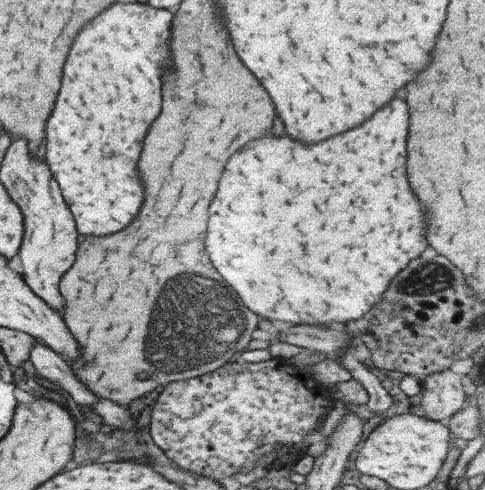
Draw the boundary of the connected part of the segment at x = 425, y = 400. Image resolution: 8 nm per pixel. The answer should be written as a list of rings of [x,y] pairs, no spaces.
[[[446,367],[443,371],[421,378],[422,399],[419,406],[425,419],[444,423],[461,409],[467,401],[459,381],[462,376],[463,374],[453,373]]]

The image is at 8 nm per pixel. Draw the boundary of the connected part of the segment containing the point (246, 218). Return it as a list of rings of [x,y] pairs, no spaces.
[[[391,98],[379,112],[373,112],[365,122],[355,126],[353,130],[341,132],[339,136],[331,136],[323,142],[301,144],[289,138],[275,138],[275,134],[267,132],[265,136],[251,140],[239,152],[229,156],[225,170],[219,178],[215,198],[209,204],[209,220],[205,234],[205,250],[213,268],[221,274],[221,278],[234,291],[239,301],[251,311],[257,319],[283,320],[291,322],[292,326],[307,324],[307,326],[324,327],[327,322],[347,324],[349,319],[359,319],[379,300],[383,300],[383,292],[387,290],[387,282],[415,256],[419,256],[427,248],[425,240],[425,210],[411,192],[405,176],[405,136],[407,136],[407,106],[399,98]]]

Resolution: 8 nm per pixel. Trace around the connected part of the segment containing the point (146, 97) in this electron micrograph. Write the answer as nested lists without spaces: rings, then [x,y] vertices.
[[[113,2],[95,18],[92,18],[85,28],[81,28],[77,32],[77,36],[69,48],[67,60],[63,64],[61,88],[59,88],[53,112],[49,114],[47,124],[45,124],[45,160],[47,160],[47,166],[49,166],[53,180],[61,188],[65,204],[69,206],[69,210],[73,214],[73,220],[75,220],[79,234],[91,234],[91,236],[113,234],[113,232],[125,228],[133,220],[133,216],[137,214],[137,210],[143,202],[143,184],[137,176],[137,158],[139,158],[139,150],[141,150],[141,142],[143,142],[143,136],[147,132],[147,126],[157,118],[157,114],[161,110],[161,70],[171,64],[171,60],[169,60],[169,30],[172,18],[172,10],[169,9],[153,8],[146,3]]]

